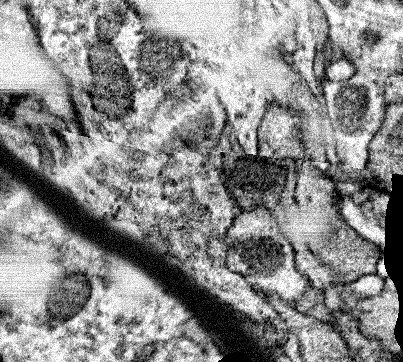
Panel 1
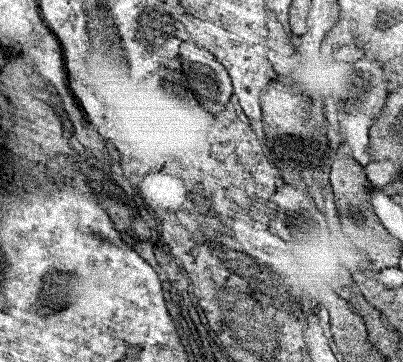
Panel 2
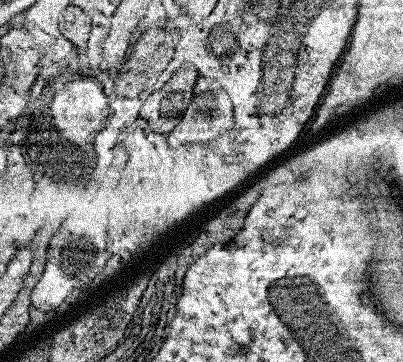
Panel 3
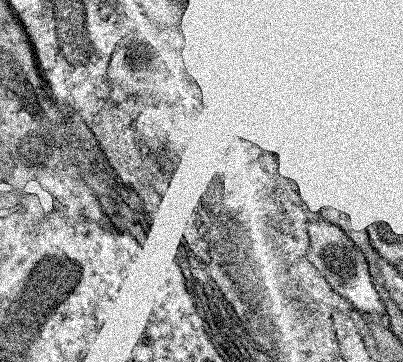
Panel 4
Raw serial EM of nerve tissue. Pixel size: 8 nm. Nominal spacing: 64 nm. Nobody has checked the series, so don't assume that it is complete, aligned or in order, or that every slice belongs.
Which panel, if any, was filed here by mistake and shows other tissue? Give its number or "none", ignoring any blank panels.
none

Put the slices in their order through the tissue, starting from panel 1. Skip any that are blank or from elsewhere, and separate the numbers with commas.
1, 2, 4, 3

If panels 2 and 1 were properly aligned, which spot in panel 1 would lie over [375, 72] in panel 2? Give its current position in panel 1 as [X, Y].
[369, 86]

